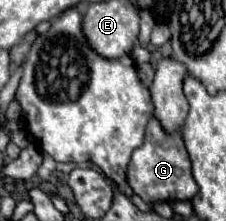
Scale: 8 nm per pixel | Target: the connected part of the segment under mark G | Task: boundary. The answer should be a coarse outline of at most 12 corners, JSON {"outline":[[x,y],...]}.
{"outline":[[151,119],[127,183],[143,201],[191,201],[181,133]]}

